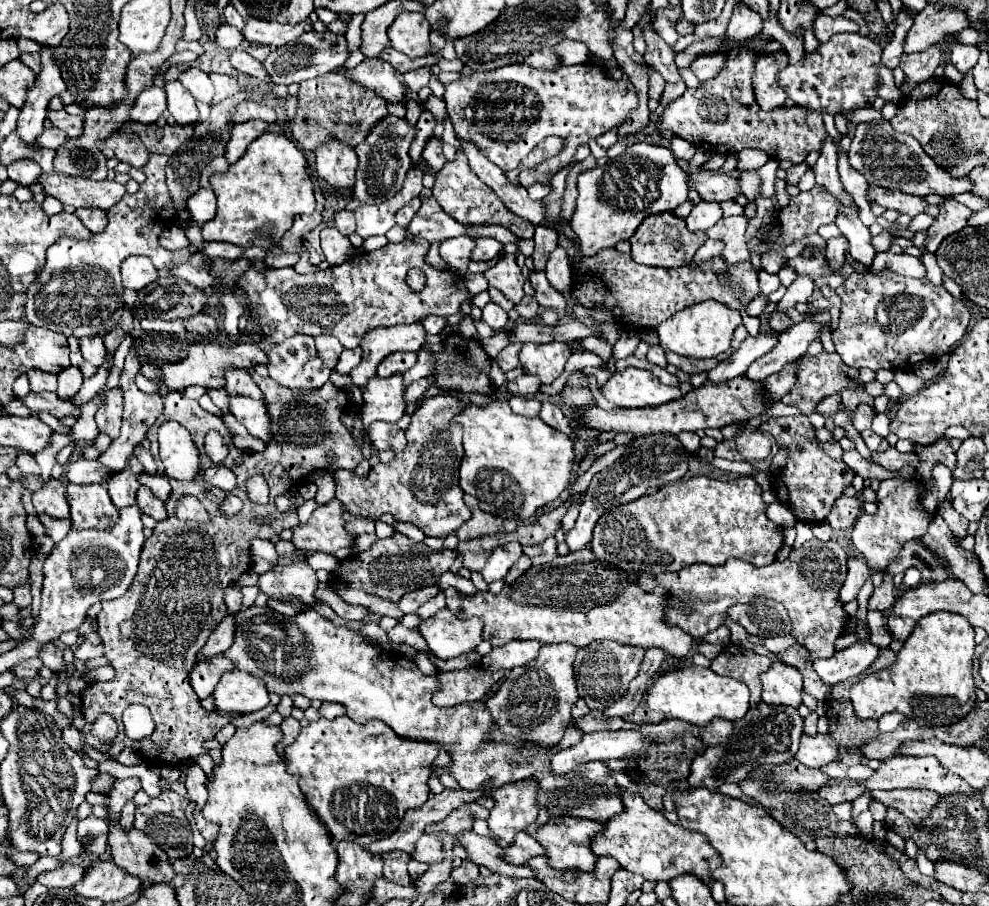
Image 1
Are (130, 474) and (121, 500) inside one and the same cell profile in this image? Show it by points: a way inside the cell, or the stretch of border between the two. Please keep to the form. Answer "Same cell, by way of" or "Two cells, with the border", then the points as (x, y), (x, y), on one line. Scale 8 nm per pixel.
Same cell, by way of (123, 486)

